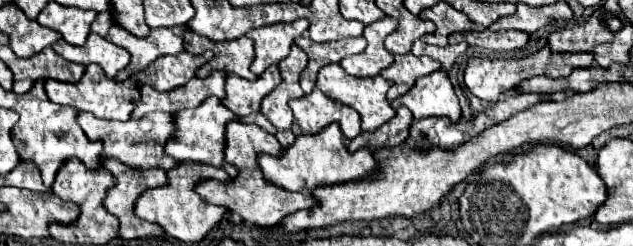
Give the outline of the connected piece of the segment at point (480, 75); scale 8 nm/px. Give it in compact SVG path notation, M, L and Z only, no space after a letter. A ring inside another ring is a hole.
M548 47L540 49L534 53L522 58L513 59L470 59L466 69L464 69L464 83L470 89L472 95L484 101L498 101L498 95L516 87L522 79L528 79L532 75L548 75L548 77L568 77L572 69L576 67L590 67L594 57L590 53L550 53ZM546 71L546 73L542 73Z

